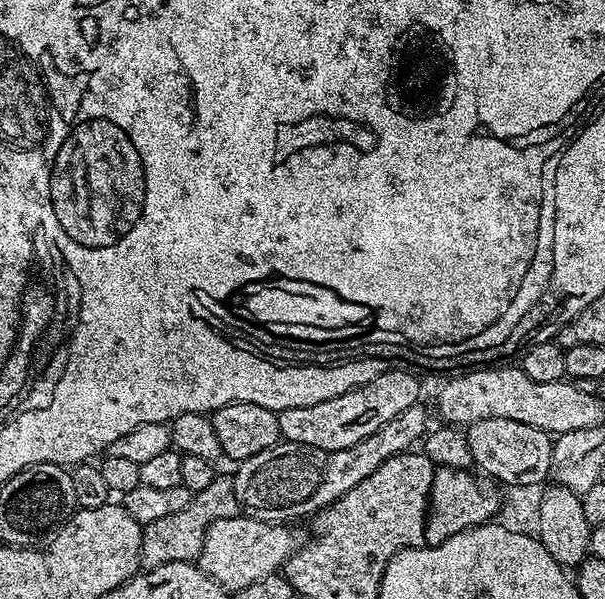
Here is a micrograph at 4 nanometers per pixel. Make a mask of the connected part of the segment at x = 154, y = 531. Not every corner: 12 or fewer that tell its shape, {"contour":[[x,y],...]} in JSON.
{"contour":[[218,474],[190,504],[142,528],[140,563],[197,561],[208,526],[239,517],[232,478]]}

